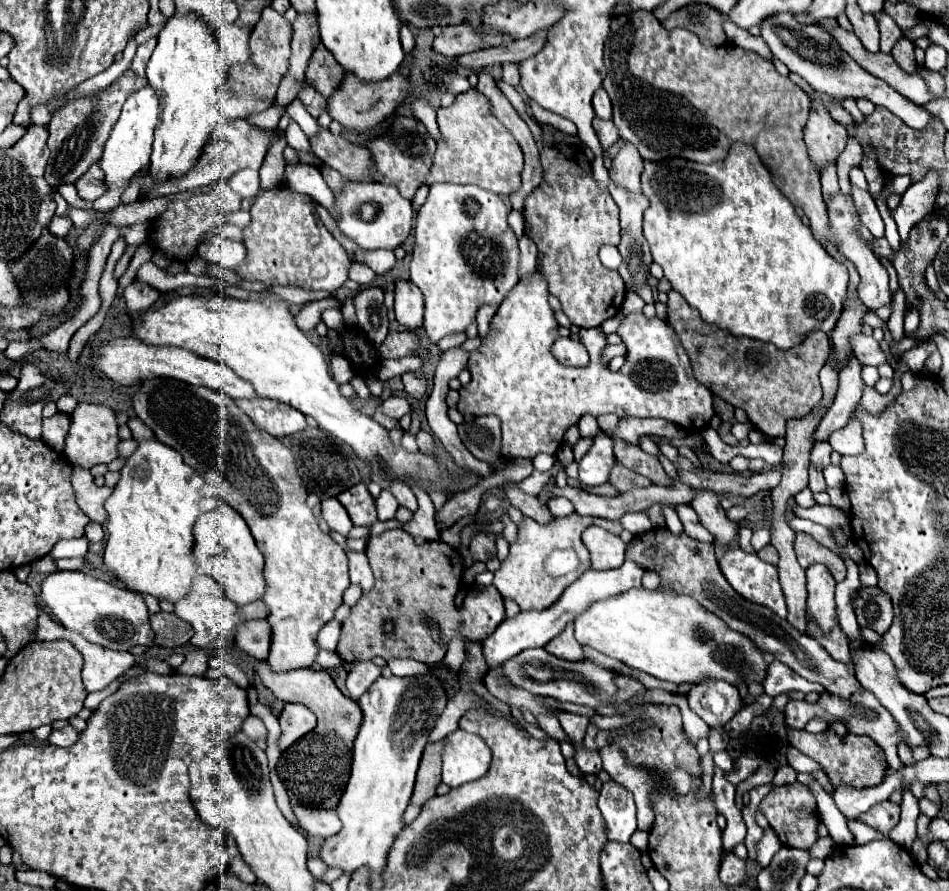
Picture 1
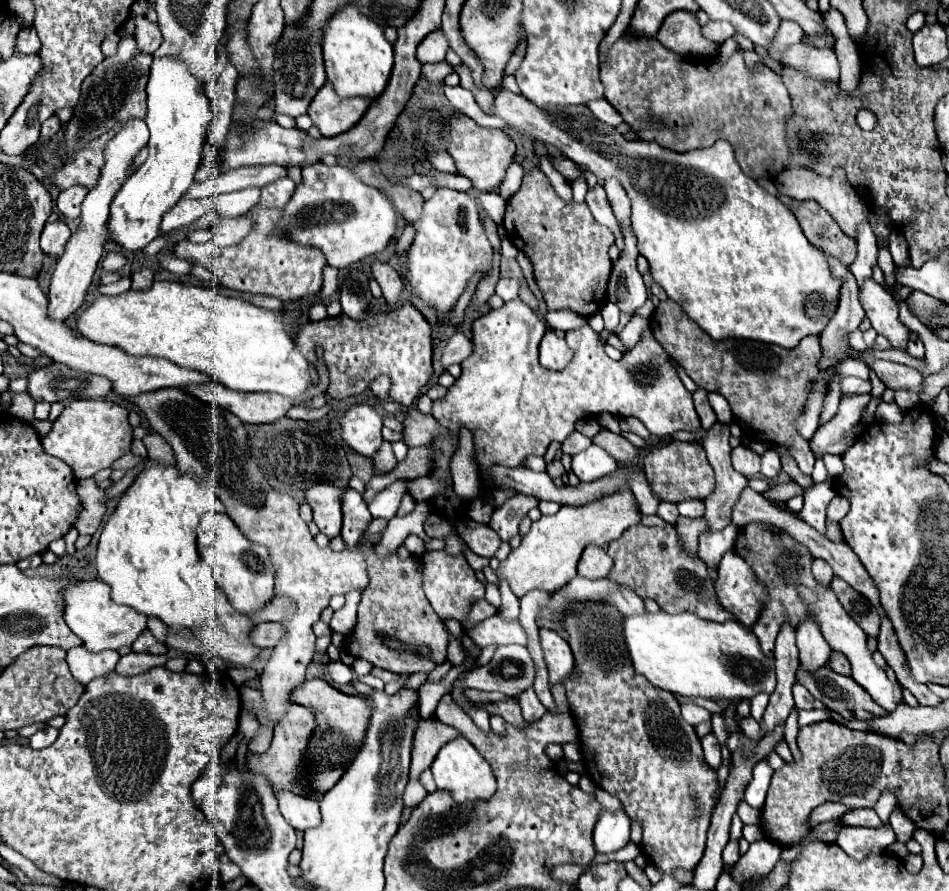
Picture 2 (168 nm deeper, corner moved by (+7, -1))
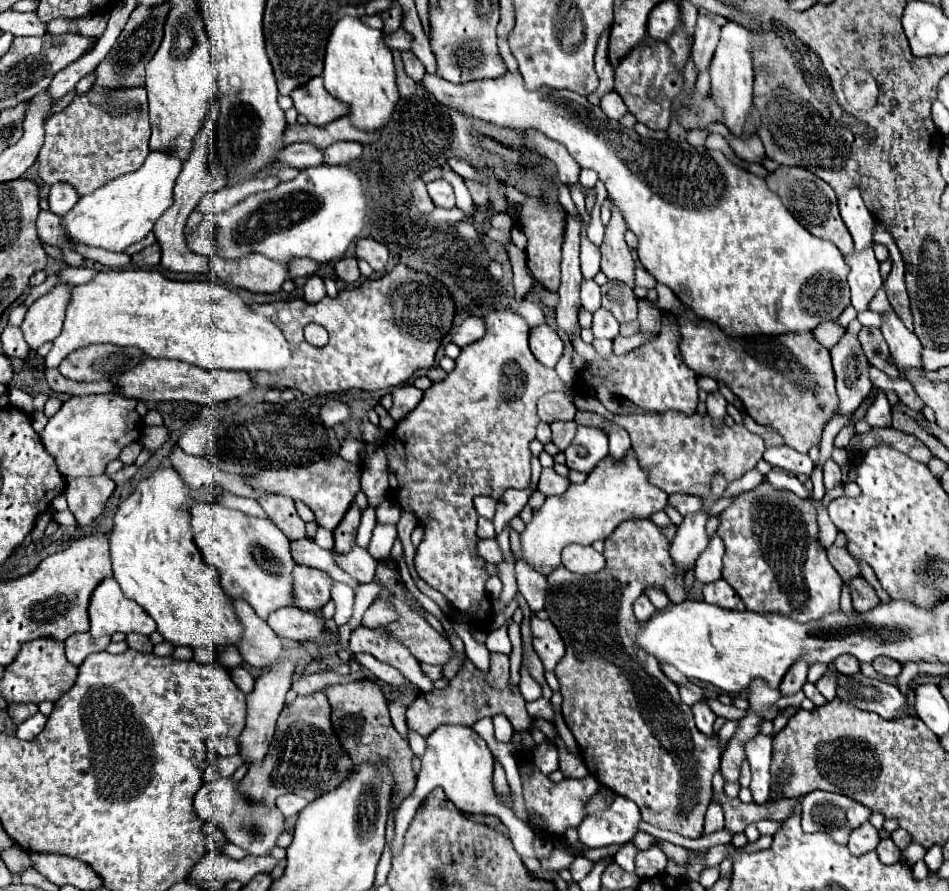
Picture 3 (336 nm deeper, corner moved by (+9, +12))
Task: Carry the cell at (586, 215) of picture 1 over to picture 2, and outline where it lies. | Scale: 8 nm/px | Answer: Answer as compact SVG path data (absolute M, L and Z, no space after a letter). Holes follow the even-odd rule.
M534 168L524 176L520 190L508 200L504 228L508 240L530 258L548 310L572 310L580 316L592 316L604 306L612 272L608 248L614 244L614 234L594 220L586 202L560 200L544 172Z

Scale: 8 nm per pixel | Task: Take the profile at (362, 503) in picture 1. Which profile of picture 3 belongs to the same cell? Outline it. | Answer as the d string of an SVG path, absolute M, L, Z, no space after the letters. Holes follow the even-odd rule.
M354 501L350 505L350 509L346 511L344 519L340 521L340 525L334 529L334 539L336 539L334 551L346 553L346 551L350 551L354 547L356 531L358 531L358 525L360 525L360 517L362 517L362 511L360 511L360 507Z

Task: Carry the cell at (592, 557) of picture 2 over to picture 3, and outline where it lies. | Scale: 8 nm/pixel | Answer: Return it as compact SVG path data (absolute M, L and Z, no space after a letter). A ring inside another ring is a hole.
M568 545L562 551L562 565L574 573L596 573L604 567L604 555L594 547Z

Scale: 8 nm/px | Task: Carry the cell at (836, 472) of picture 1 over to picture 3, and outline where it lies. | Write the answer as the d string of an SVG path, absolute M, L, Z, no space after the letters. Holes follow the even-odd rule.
M786 445L782 447L768 447L764 451L764 461L768 461L772 467L778 467L778 469L784 469L784 471L790 471L794 475L800 475L800 473L806 473L810 475L814 471L814 463L808 455L802 455Z

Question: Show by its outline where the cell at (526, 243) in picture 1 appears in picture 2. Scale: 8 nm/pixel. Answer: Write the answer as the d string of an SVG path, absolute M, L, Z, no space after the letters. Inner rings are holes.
M500 278L498 284L496 284L495 293L504 300L504 302L510 302L518 296L518 288L520 288L520 282L518 280L510 280L510 278Z

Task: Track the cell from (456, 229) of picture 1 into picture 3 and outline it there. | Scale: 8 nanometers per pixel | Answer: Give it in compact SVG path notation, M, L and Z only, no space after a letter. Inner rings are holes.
M436 179L432 183L428 183L428 193L434 201L436 207L444 207L444 209L452 209L456 205L454 201L454 191L452 185L446 183L444 179Z

